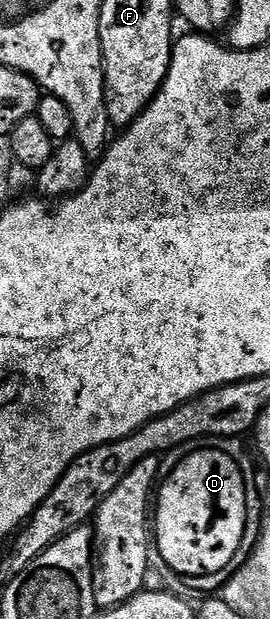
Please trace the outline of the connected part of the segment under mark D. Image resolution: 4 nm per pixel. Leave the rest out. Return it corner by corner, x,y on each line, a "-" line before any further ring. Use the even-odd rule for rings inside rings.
207,448
204,450
195,450
185,455
187,458
171,472
161,483
160,489
156,494
156,554
166,561
165,569
167,571
175,570
178,574
187,574
190,578
198,578
201,574
218,574
227,565
228,567
233,563
236,552
240,548
240,540
244,540
244,524
246,523
246,493
244,492
244,480
240,468
232,460
232,456
226,454
225,449

